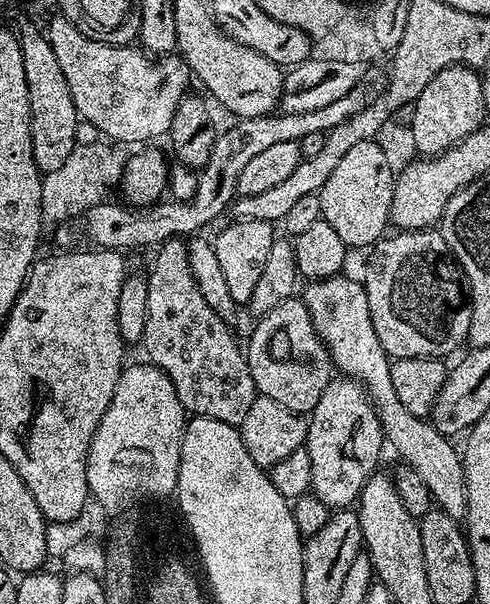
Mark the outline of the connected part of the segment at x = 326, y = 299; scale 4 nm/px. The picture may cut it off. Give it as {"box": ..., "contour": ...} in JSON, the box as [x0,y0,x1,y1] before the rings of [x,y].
{"box":[301,276,467,522],"contour":[[[347,276],[313,281],[306,286],[308,289],[304,293],[302,290],[301,299],[313,319],[313,327],[331,356],[332,366],[366,389],[371,404],[379,414],[386,444],[399,452],[398,460],[410,465],[417,475],[421,475],[438,508],[453,515],[455,521],[462,522],[467,516],[467,488],[460,450],[455,450],[451,446],[452,438],[434,429],[430,420],[413,415],[413,411],[408,411],[401,399],[397,399],[397,391],[393,391],[392,358],[381,347],[381,339],[377,339],[367,292],[356,278],[354,281]]]}

